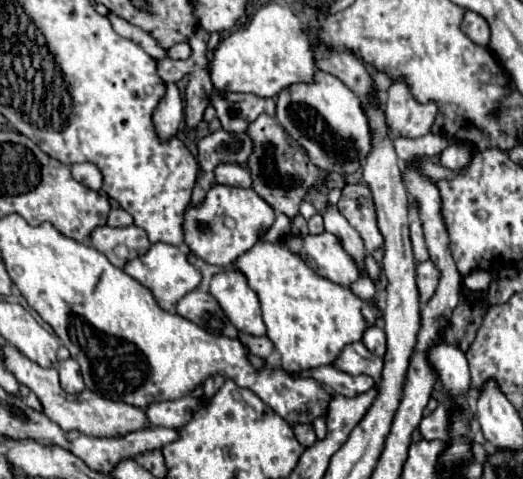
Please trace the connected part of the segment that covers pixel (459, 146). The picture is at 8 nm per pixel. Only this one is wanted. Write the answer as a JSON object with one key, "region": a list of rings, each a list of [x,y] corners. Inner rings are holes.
{"region":[[[462,142],[450,144],[440,156],[440,164],[450,170],[466,168],[470,160],[472,160],[472,148],[470,148],[470,144],[462,144]]]}

